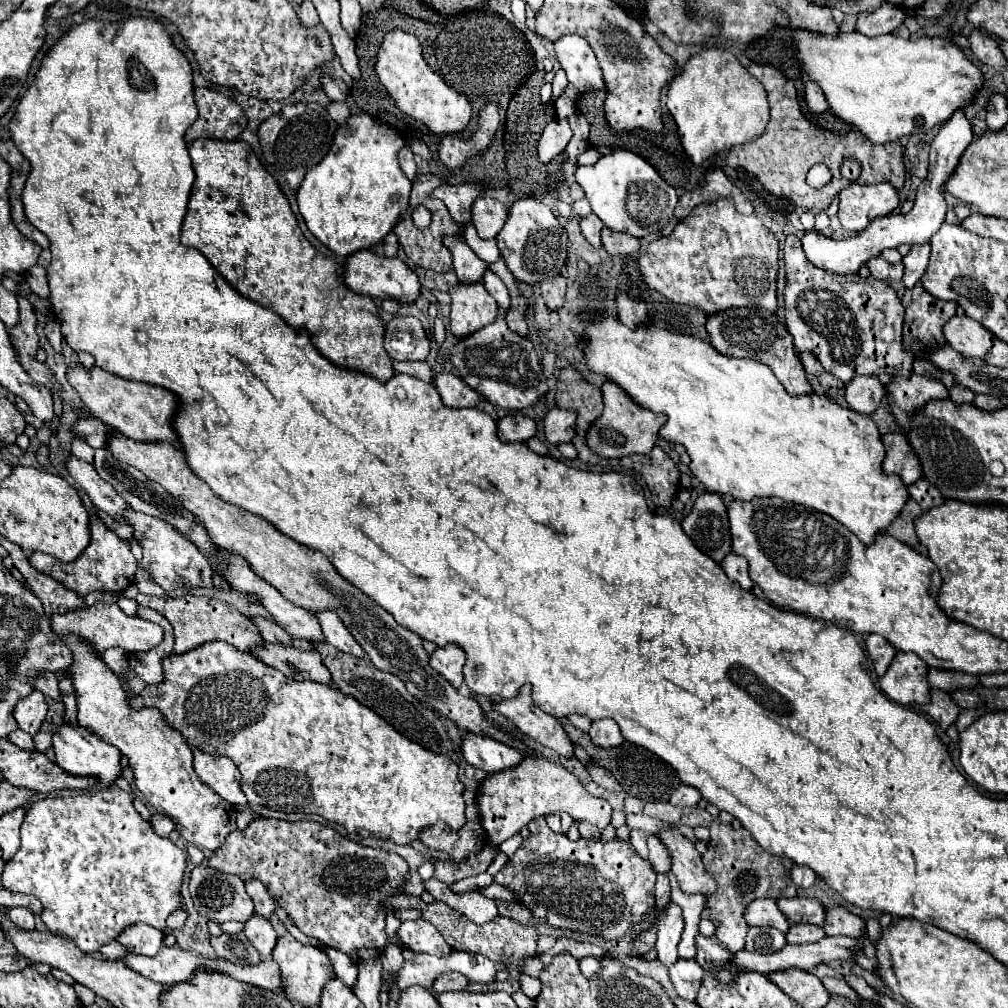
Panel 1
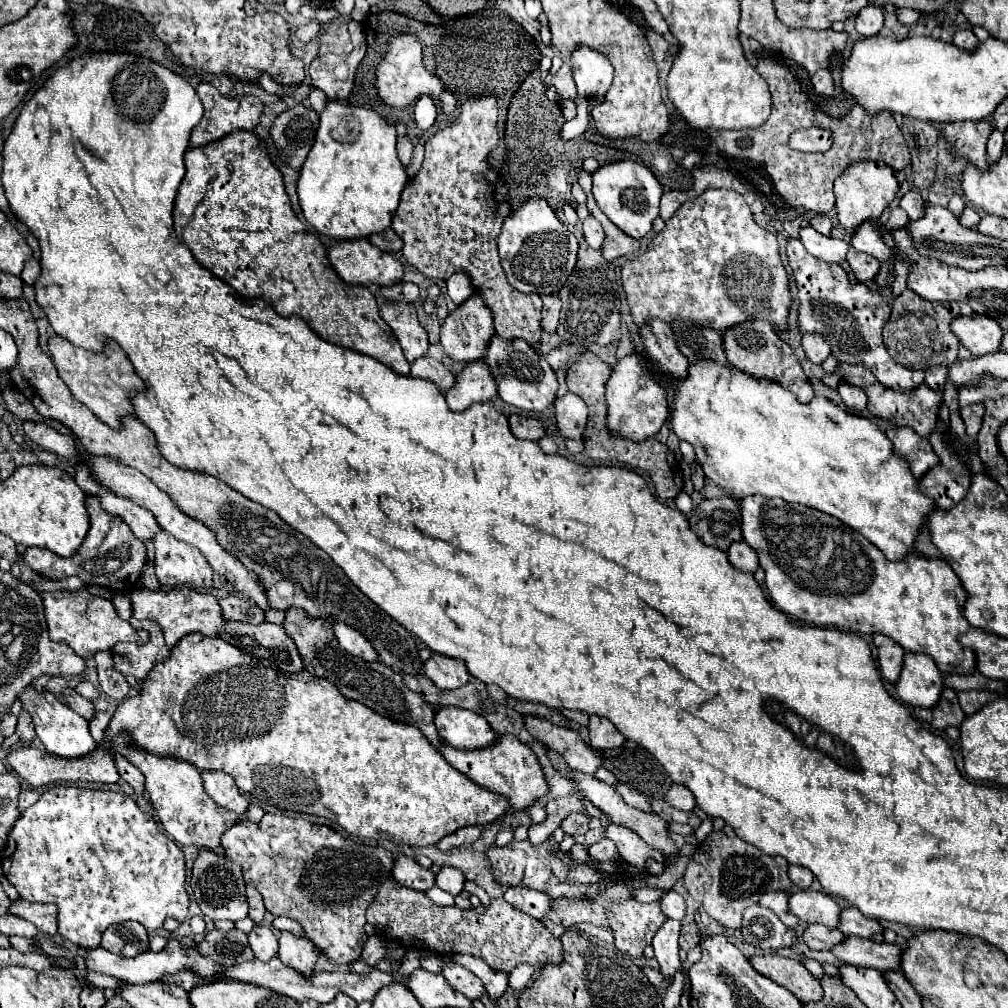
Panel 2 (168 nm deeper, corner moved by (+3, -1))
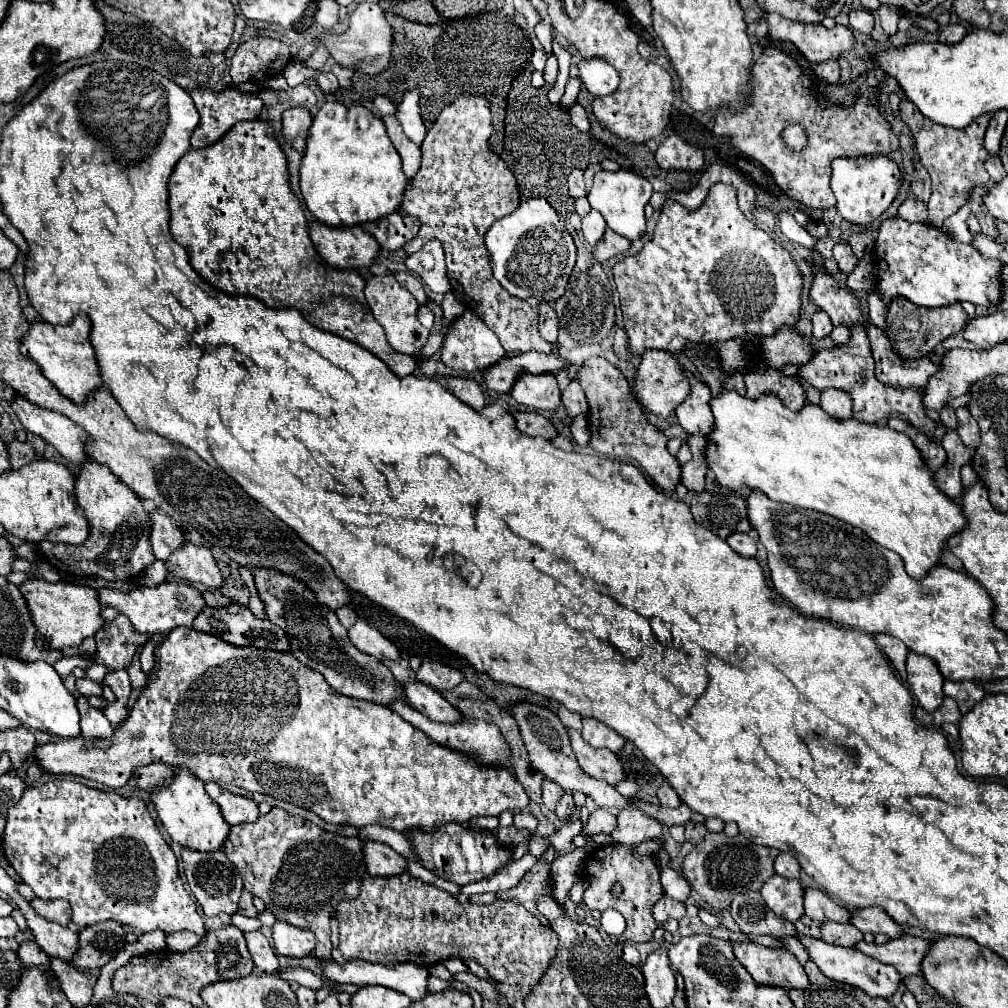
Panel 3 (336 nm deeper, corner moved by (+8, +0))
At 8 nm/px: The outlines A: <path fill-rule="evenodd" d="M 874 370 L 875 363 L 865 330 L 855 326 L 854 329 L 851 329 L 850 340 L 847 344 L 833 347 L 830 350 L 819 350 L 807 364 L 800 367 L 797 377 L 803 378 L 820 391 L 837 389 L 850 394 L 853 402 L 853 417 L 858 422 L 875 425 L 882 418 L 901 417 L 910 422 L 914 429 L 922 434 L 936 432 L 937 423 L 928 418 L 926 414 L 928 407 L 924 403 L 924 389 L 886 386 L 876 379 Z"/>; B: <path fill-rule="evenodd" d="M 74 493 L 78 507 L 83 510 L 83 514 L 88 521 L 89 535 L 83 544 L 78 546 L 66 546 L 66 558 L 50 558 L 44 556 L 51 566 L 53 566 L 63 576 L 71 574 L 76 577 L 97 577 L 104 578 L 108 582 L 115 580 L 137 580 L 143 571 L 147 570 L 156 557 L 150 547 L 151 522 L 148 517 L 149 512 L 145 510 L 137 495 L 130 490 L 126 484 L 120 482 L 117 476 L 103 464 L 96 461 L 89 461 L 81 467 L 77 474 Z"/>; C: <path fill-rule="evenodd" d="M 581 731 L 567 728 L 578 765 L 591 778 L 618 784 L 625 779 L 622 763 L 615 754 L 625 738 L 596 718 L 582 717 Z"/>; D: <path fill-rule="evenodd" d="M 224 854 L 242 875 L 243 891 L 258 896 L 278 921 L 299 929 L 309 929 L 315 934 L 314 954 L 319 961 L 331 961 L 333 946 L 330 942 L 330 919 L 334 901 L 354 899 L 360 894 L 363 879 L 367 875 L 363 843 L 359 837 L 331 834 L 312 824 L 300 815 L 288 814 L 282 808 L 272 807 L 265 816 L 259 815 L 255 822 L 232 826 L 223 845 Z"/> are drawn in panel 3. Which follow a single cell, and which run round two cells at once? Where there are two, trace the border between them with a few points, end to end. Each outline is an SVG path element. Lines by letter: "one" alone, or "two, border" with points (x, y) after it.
A: one
B: one
C: two, border (581, 731), (581, 736), (588, 743), (596, 748), (606, 747), (614, 753)
D: one

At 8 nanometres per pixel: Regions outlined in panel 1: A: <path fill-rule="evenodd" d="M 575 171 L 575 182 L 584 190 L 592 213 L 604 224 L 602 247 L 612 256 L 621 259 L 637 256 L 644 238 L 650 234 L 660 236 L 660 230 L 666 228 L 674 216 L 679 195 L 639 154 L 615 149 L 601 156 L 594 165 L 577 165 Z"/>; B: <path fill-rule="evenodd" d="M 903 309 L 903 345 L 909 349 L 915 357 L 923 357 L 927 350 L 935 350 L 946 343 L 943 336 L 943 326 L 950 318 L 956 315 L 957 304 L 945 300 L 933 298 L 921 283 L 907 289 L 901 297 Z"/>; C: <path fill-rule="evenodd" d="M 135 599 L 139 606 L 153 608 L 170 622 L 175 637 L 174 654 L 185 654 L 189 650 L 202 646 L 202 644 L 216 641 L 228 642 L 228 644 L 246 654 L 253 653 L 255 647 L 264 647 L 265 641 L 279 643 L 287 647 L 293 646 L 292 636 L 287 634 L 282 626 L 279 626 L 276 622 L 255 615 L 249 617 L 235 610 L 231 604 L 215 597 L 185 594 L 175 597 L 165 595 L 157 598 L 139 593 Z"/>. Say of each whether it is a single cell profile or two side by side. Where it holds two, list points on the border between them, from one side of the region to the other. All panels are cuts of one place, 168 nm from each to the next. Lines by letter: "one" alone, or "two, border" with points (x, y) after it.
A: two, border (604, 227), (629, 233), (642, 240)
B: one
C: two, border (250, 617), (249, 619), (265, 640)

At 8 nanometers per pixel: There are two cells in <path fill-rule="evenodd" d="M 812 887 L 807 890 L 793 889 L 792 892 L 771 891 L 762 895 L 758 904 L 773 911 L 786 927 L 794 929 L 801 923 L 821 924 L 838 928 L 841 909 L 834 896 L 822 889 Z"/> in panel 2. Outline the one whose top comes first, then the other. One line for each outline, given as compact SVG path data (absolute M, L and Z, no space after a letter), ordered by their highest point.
M812 887L807 890L793 889L790 892L789 910L799 917L803 925L821 924L838 928L841 909L834 896L822 889Z
M771 891L766 895L762 895L758 904L762 907L767 907L768 910L773 911L779 919L782 920L786 927L794 929L801 924L799 917L795 916L791 910L789 910L789 898L790 894L783 891Z

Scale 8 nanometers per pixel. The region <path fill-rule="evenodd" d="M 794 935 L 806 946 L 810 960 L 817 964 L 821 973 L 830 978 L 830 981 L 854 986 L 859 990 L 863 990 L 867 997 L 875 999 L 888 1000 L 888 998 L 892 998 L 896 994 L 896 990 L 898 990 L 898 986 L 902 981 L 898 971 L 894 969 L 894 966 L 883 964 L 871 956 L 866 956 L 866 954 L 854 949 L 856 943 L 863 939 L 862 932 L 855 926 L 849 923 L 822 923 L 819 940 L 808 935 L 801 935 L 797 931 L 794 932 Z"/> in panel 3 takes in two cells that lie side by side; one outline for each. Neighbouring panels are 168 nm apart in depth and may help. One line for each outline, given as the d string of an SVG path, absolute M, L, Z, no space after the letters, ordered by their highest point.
M834 922L822 923L820 928L820 940L838 946L854 947L856 943L863 939L863 934L855 926L847 924L837 924Z
M797 931L794 932L794 935L795 938L798 938L806 946L810 960L817 964L821 973L830 978L830 981L854 986L859 990L863 990L867 997L875 999L888 1000L888 998L892 998L896 994L902 979L898 971L894 969L894 966L883 964L871 956L866 956L866 954L862 954L862 952L857 951L854 947L828 944L828 942L823 942L820 939L801 935Z

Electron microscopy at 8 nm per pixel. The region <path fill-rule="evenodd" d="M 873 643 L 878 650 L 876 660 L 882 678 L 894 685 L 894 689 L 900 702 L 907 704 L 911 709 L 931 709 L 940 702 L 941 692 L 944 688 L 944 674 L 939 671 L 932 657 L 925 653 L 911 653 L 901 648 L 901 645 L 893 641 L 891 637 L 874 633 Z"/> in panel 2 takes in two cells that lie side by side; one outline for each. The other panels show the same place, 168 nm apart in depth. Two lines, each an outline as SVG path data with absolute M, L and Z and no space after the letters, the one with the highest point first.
M874 633L872 638L878 650L876 660L882 678L894 685L900 679L906 650L902 649L901 645L893 641L891 637L882 633Z
M906 651L900 679L894 687L898 700L911 709L931 709L940 702L944 674L929 655Z

